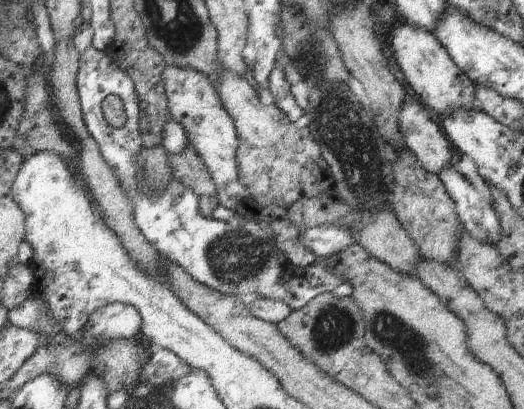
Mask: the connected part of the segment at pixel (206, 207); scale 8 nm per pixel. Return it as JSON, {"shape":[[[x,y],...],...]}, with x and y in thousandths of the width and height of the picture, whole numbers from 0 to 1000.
{"shape":[[[359,347],[349,374],[321,381],[321,403],[332,435],[359,455],[380,487],[378,511],[391,533],[405,533],[408,509],[418,504],[412,450],[387,389]]]}

